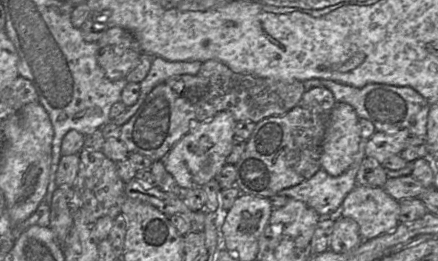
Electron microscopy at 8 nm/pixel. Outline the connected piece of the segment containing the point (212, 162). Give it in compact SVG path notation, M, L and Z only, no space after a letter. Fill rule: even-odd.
M229 111L219 112L207 121L197 122L163 158L165 169L183 190L204 186L220 173L232 150L236 123Z

